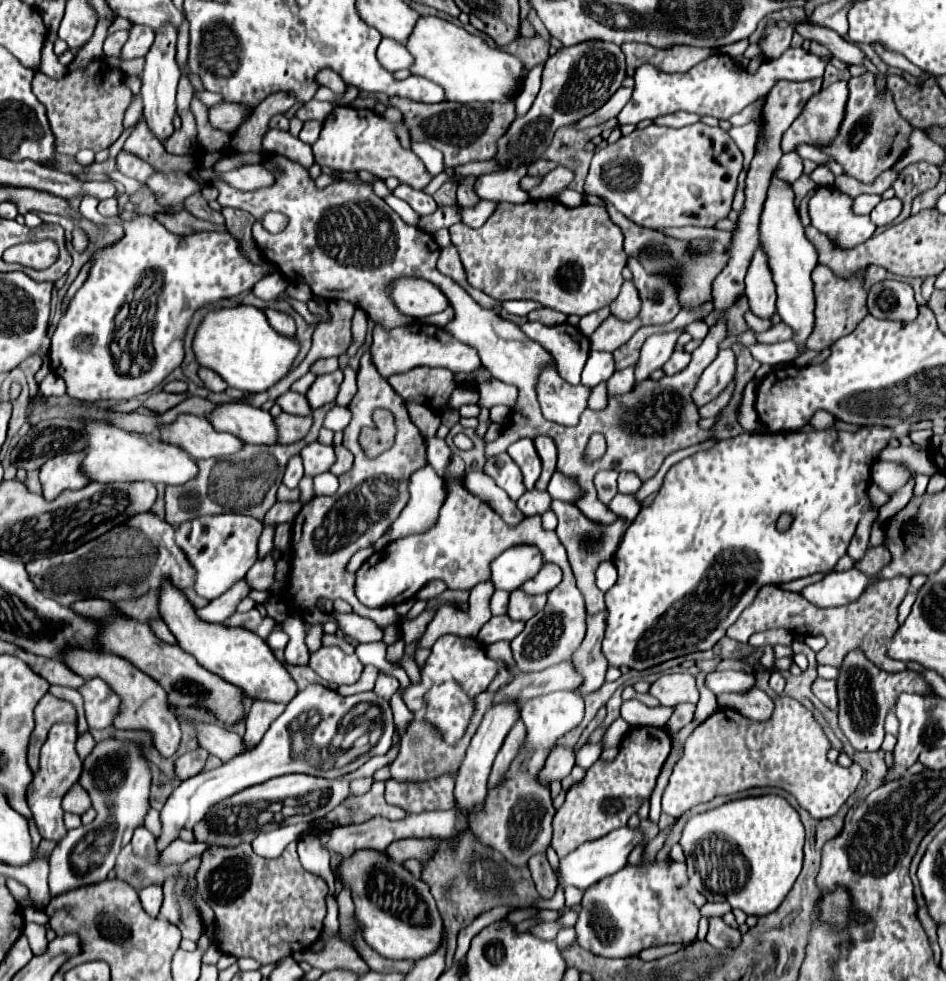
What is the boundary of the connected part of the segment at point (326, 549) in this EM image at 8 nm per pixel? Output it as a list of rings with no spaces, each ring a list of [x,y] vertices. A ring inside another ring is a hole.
[[[366,352],[360,358],[360,370],[358,370],[358,392],[352,398],[348,410],[352,412],[352,420],[344,430],[342,444],[354,454],[354,464],[348,472],[340,474],[340,486],[334,492],[334,496],[314,496],[308,504],[302,506],[298,516],[292,522],[292,564],[290,564],[290,588],[286,594],[286,600],[292,608],[292,612],[302,612],[316,604],[318,598],[336,600],[342,598],[348,604],[352,604],[354,612],[374,620],[380,628],[396,624],[399,615],[394,612],[392,606],[386,608],[366,608],[354,598],[354,576],[346,572],[346,564],[350,556],[360,548],[370,548],[374,542],[390,528],[390,524],[396,520],[396,484],[408,484],[410,476],[420,470],[420,466],[426,466],[426,440],[418,432],[418,428],[410,422],[408,410],[404,400],[388,386],[386,378],[378,374],[378,370],[372,366],[370,352]],[[376,408],[388,408],[392,410],[396,418],[396,442],[390,450],[380,454],[378,458],[370,460],[364,456],[358,434],[364,426],[374,428],[372,412]]]

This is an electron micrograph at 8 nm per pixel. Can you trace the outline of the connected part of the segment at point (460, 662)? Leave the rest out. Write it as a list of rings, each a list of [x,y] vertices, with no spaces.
[[[444,634],[436,640],[436,644],[426,660],[426,666],[420,670],[422,682],[418,686],[408,686],[408,690],[402,694],[402,698],[404,698],[404,704],[408,706],[408,710],[418,714],[420,710],[426,708],[426,694],[430,692],[430,688],[454,680],[468,696],[476,696],[488,688],[488,684],[492,682],[496,672],[498,672],[498,664],[486,656],[484,644],[480,644],[476,638],[460,638],[454,634]]]

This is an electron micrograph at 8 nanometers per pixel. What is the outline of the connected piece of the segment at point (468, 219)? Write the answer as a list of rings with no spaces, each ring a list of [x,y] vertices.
[[[480,200],[474,208],[460,208],[460,218],[470,228],[478,228],[478,226],[482,226],[488,220],[488,216],[492,214],[494,208],[496,208],[496,202]]]

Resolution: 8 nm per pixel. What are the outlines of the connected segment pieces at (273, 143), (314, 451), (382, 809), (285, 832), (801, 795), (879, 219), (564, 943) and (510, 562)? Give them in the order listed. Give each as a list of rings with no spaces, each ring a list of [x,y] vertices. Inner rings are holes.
[[[268,130],[262,138],[262,152],[284,156],[292,162],[298,162],[304,168],[310,168],[314,164],[314,156],[308,144],[300,142],[300,138],[294,138],[288,132],[282,130]]]
[[[318,440],[306,444],[306,446],[302,448],[300,456],[302,456],[302,460],[304,460],[304,472],[306,472],[308,476],[316,476],[316,474],[326,472],[326,470],[334,464],[334,460],[336,460],[334,448],[332,448],[332,446],[324,446],[324,444],[320,444]]]
[[[374,782],[370,792],[364,796],[348,796],[332,812],[326,814],[324,826],[320,826],[318,830],[326,832],[338,824],[360,824],[376,814],[390,820],[400,820],[406,816],[404,810],[384,802],[384,782]]]
[[[282,826],[282,828],[276,828],[274,832],[268,832],[268,834],[260,834],[254,842],[252,842],[252,848],[258,856],[262,858],[278,858],[284,848],[298,840],[302,836],[300,832],[300,826]]]
[[[780,696],[774,704],[776,708],[768,722],[752,722],[724,708],[708,718],[714,722],[700,724],[688,736],[684,758],[670,774],[662,794],[662,812],[678,818],[692,806],[710,802],[716,796],[728,796],[756,786],[774,786],[790,792],[814,818],[834,816],[856,790],[862,768],[858,764],[842,768],[826,758],[830,742],[800,702]]]
[[[892,198],[892,200],[882,200],[870,214],[872,222],[876,226],[888,226],[892,224],[902,212],[902,202],[898,198]]]
[[[574,927],[562,928],[556,938],[557,945],[560,951],[564,950],[567,946],[574,942],[575,930]]]
[[[512,546],[504,550],[492,564],[492,582],[496,590],[518,590],[528,578],[534,578],[544,566],[542,552],[536,546]]]

